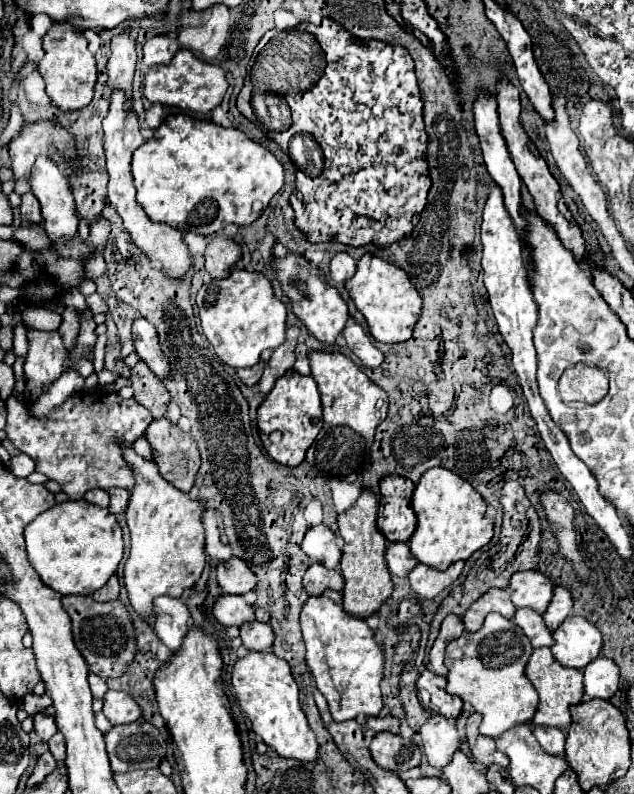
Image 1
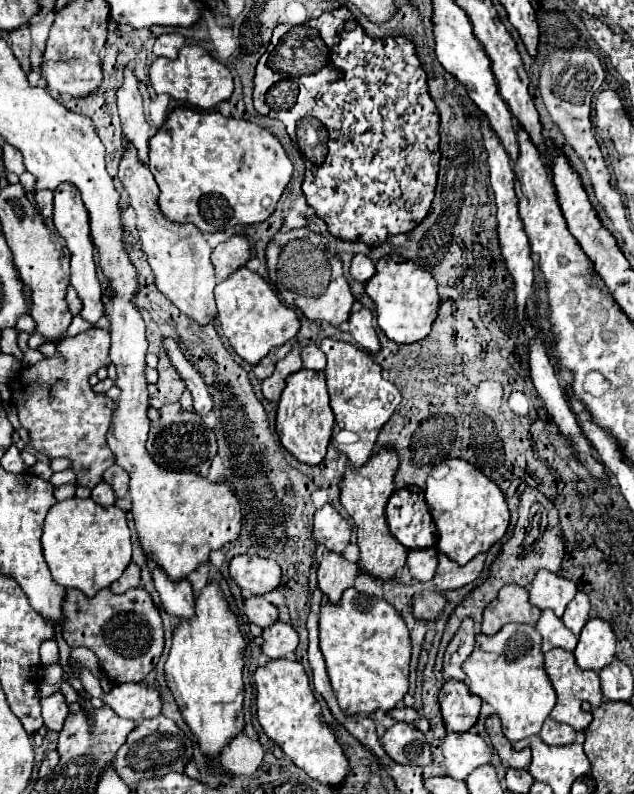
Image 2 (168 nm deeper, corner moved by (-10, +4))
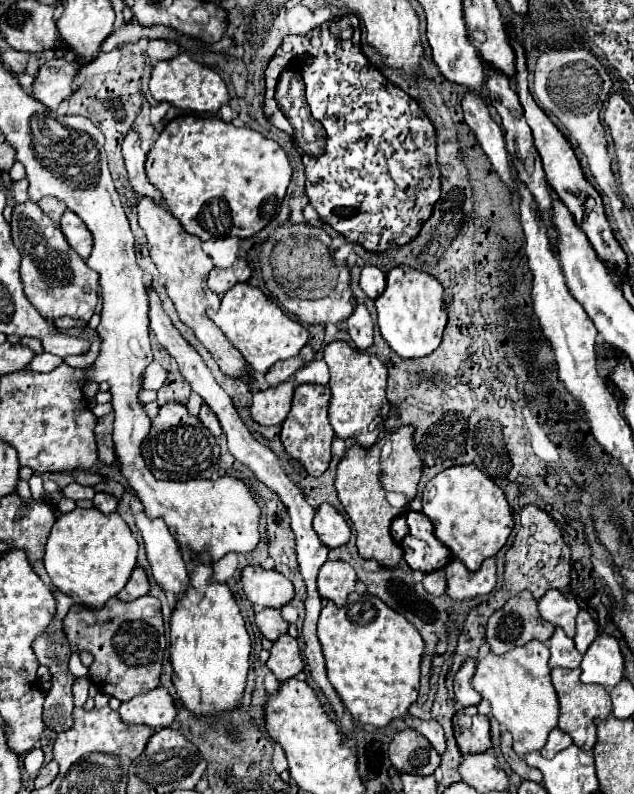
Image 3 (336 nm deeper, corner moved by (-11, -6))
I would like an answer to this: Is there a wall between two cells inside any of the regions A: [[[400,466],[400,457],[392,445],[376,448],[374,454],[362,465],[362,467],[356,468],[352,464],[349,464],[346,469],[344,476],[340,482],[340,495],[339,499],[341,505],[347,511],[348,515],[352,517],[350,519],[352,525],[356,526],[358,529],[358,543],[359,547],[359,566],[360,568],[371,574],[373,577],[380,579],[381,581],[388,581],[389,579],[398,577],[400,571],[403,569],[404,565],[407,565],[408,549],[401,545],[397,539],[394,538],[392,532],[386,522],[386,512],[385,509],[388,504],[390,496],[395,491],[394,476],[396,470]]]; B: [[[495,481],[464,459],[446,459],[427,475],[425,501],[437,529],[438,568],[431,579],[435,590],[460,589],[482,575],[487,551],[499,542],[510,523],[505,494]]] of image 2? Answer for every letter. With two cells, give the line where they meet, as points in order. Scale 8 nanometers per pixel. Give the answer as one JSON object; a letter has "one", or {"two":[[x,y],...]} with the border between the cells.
{"A":"one","B":{"two":[[439,553],[443,552],[458,564],[464,564],[479,552],[485,553]]}}

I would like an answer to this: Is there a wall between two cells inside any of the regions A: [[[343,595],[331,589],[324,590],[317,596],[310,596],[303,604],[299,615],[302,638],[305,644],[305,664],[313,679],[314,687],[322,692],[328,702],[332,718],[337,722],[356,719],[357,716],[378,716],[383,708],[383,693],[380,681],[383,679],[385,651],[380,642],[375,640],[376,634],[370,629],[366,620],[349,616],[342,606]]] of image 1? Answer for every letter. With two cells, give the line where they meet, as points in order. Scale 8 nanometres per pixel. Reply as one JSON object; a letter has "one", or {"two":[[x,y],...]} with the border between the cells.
{"A":"one"}

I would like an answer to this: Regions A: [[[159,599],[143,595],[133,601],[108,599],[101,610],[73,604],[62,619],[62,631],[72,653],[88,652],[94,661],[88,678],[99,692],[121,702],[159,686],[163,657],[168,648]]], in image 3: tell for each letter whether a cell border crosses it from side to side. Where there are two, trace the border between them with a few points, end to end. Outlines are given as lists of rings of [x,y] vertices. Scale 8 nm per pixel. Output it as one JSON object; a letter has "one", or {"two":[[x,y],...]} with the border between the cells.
{"A":"one"}

